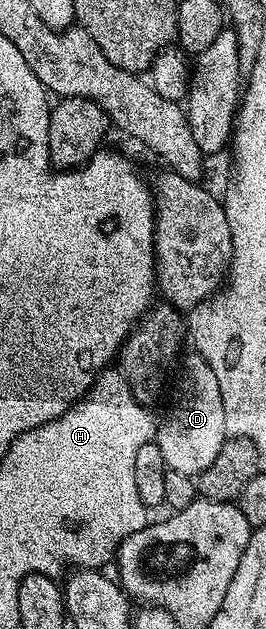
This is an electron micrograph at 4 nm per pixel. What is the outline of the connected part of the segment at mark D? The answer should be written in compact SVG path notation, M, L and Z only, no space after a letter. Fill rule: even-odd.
M191 351L182 358L183 369L171 405L155 431L168 470L198 476L205 471L228 439L219 381L203 356Z

